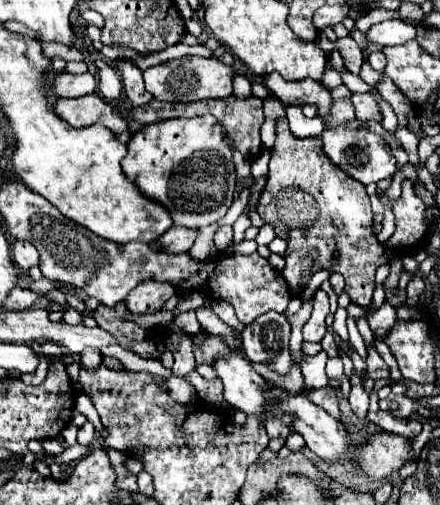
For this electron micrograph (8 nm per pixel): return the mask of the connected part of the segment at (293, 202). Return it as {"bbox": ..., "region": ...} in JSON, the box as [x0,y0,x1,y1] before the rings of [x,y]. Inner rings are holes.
{"bbox":[257,119,389,305],"region":[[[279,119],[277,123],[277,141],[271,149],[271,161],[269,161],[269,177],[267,185],[261,193],[257,213],[265,223],[269,223],[279,237],[287,239],[287,251],[285,251],[285,269],[281,275],[287,279],[291,287],[291,295],[297,297],[303,287],[309,283],[315,271],[327,269],[337,271],[345,277],[345,293],[349,295],[351,303],[355,305],[369,305],[371,295],[375,291],[375,271],[381,265],[389,263],[389,257],[385,253],[385,247],[377,241],[373,233],[373,211],[369,203],[369,195],[365,193],[365,185],[351,179],[339,167],[335,167],[321,151],[319,139],[297,139],[287,125],[287,119]],[[283,219],[293,219],[291,223],[297,225],[285,225]]]}

